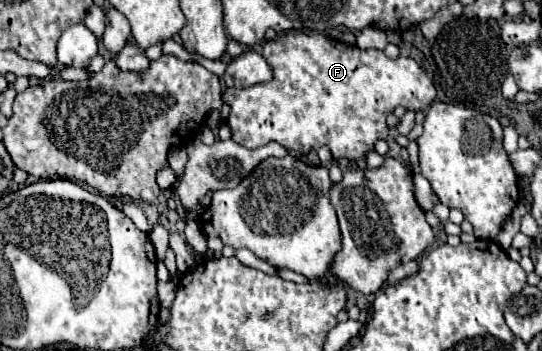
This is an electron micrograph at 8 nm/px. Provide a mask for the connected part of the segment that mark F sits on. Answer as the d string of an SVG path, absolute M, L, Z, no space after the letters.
M285 33L273 41L265 41L263 57L273 69L271 81L247 89L227 89L223 93L223 101L231 105L231 115L227 119L231 137L247 149L277 141L285 149L309 153L309 149L329 145L335 159L349 157L359 161L365 159L377 139L387 139L389 129L385 119L397 105L423 111L435 99L435 87L415 59L405 55L389 59L379 49L359 49L357 45L347 45L321 33Z

